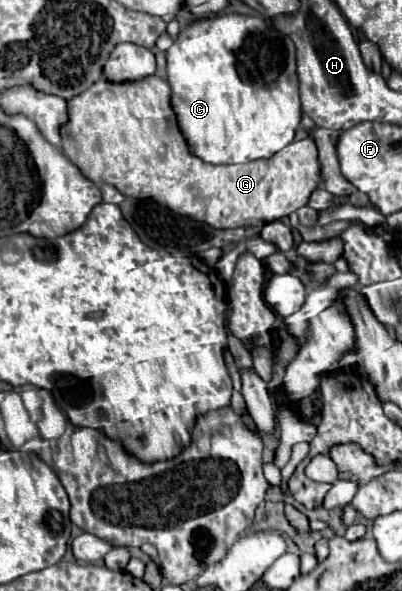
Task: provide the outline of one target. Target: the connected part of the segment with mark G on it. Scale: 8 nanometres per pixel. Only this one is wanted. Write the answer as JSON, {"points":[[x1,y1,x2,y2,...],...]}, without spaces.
{"points":[[146,76,136,82,110,82,100,78,92,88,80,92,68,104,68,124,60,128,64,154,82,170,86,178,96,184,112,184,120,194,138,200,150,198,176,214,188,216,198,222,206,222,212,228,238,228,238,226,258,226,274,222,300,206,308,204,310,194,320,186,318,174,318,150,312,138,292,142,268,160,252,160,246,164,216,166,204,164,200,158,192,156,186,140,182,138,176,114,170,106,170,86,158,76]]}

